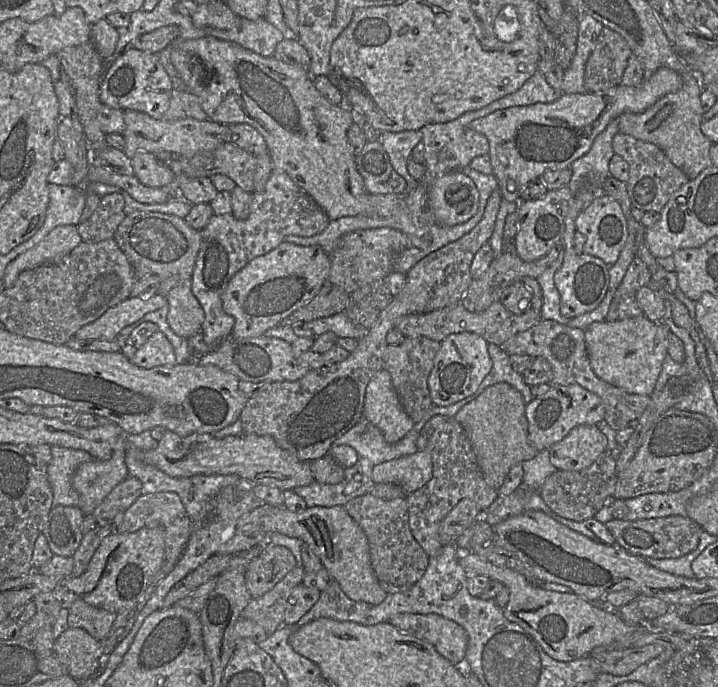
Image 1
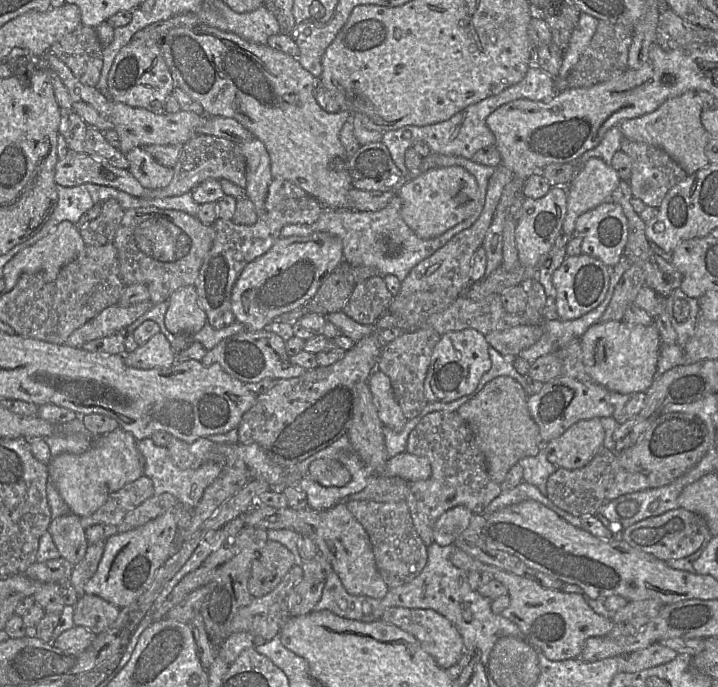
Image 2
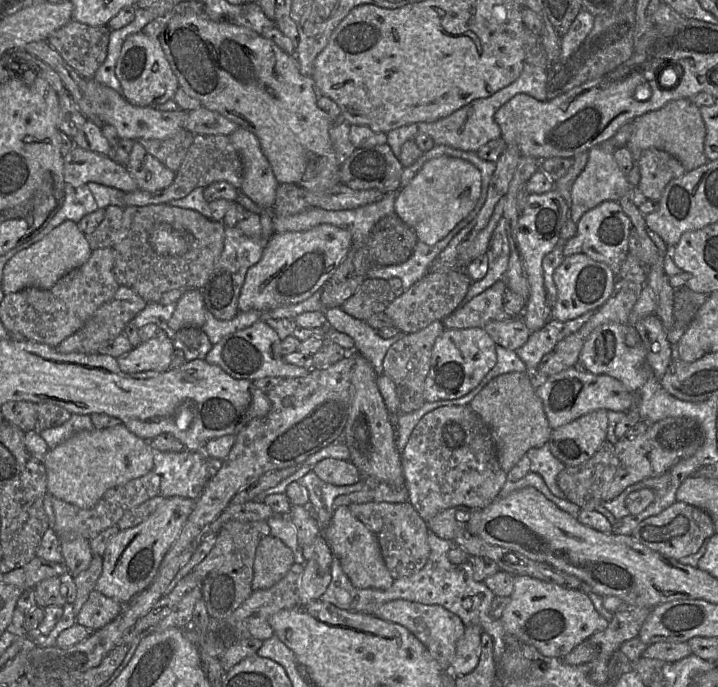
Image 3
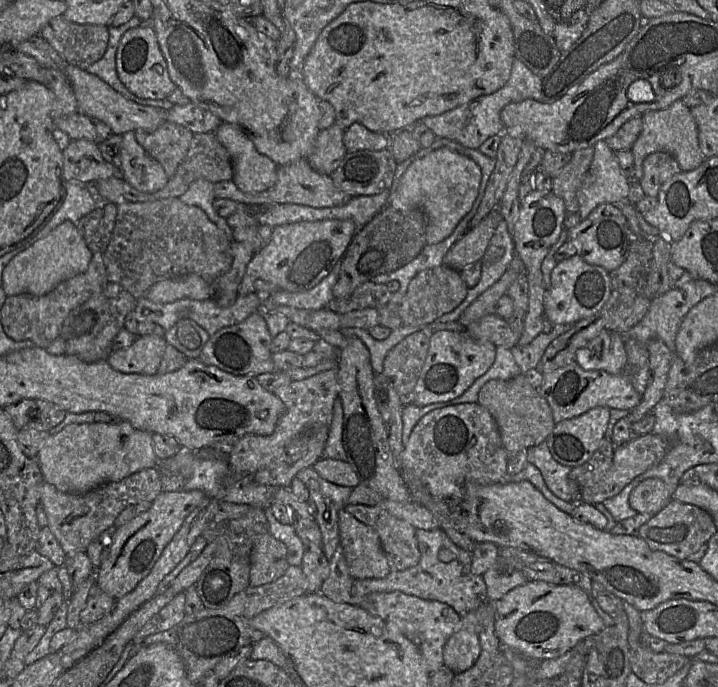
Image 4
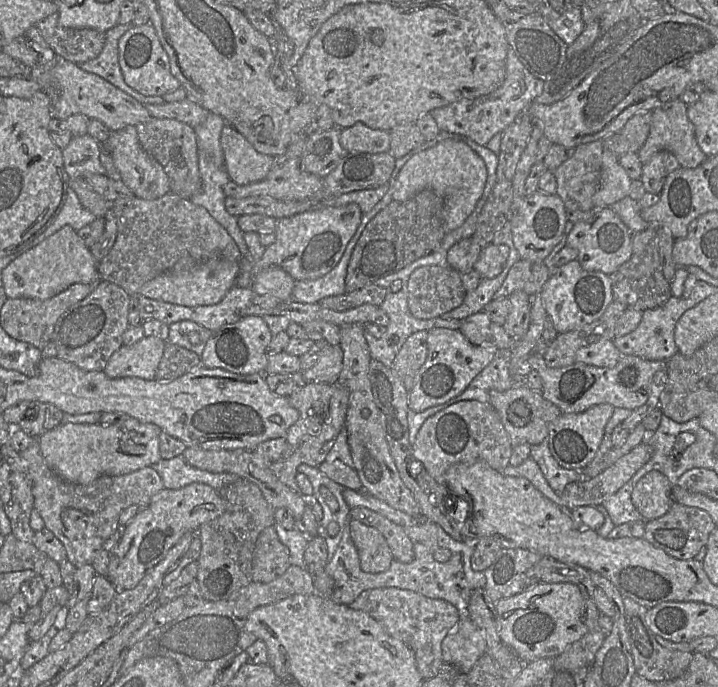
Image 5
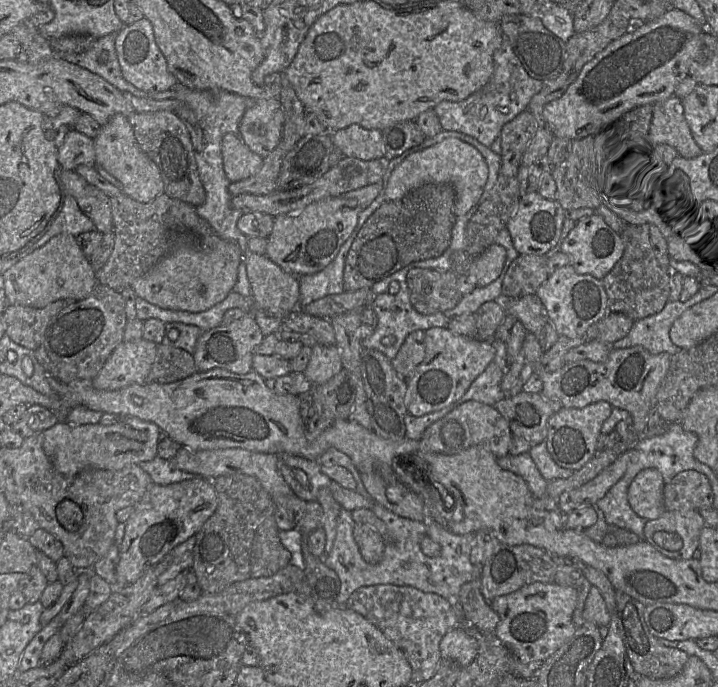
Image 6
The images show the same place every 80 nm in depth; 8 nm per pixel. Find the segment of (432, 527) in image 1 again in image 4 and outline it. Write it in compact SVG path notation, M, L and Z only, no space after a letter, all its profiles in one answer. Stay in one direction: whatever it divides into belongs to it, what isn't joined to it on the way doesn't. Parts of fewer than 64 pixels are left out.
M477 402L460 403L432 410L417 422L400 455L400 474L402 477L402 470L411 471L437 498L461 499L467 482L503 483L508 461L490 412Z

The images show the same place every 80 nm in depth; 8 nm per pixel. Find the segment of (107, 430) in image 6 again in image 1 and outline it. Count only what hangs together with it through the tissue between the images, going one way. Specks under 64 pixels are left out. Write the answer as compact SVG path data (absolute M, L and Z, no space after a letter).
M127 439L117 440L111 458L93 458L76 469L72 485L79 495L78 507L84 515L91 514L119 483L128 478L126 450Z

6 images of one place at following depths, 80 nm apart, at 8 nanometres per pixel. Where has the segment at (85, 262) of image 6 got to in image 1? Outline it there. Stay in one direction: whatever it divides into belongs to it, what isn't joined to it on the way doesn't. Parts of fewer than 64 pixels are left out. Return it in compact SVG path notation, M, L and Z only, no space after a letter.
M59 225L38 244L17 256L6 266L3 288L12 287L22 271L60 260L81 242L78 226Z

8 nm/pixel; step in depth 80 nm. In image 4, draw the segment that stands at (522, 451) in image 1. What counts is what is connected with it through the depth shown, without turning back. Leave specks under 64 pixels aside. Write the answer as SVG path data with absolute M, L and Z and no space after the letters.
M524 373L507 380L488 381L480 389L477 403L485 407L495 419L509 458L523 448L528 449L546 441L555 426L547 400L539 389L531 386Z

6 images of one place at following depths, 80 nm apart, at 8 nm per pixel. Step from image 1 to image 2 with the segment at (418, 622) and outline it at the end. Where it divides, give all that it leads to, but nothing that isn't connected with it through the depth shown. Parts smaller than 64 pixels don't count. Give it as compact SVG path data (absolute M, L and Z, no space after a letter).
M390 607L382 614L381 620L412 634L442 668L456 670L456 665L465 651L463 638L457 627L445 616L432 609Z

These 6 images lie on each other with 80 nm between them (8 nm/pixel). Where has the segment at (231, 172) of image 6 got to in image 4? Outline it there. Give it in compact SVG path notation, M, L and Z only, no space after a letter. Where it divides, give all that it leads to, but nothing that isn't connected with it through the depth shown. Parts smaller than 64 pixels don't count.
M224 122L215 135L227 149L233 167L233 181L243 192L256 193L271 188L277 180L278 165L256 149L238 126Z

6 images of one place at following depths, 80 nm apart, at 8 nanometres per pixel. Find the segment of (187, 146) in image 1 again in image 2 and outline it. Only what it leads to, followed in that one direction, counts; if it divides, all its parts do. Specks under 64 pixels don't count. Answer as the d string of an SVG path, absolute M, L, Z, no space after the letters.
M113 102L112 103L112 121L114 123L114 129L117 132L117 134L119 136L119 140L121 142L120 151L124 155L126 155L134 147L145 147L145 146L148 146L148 145L175 145L175 144L184 145L193 136L195 136L195 135L203 135L203 134L197 134L197 128L202 124L203 116L199 116L199 115L197 115L197 114L195 114L193 112L187 112L187 111L183 111L183 110L180 110L179 112L173 113L173 114L169 114L169 113L165 113L165 112L164 113L153 113L153 112L148 111L146 109L131 107L131 106L128 106L126 104L120 103L120 102Z

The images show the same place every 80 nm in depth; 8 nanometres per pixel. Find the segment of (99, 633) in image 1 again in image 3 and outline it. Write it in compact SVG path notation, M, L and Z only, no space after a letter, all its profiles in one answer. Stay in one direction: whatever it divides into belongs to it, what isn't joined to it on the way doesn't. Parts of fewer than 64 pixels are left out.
M93 589L76 615L75 621L91 632L97 631L119 615L121 605L114 599Z

